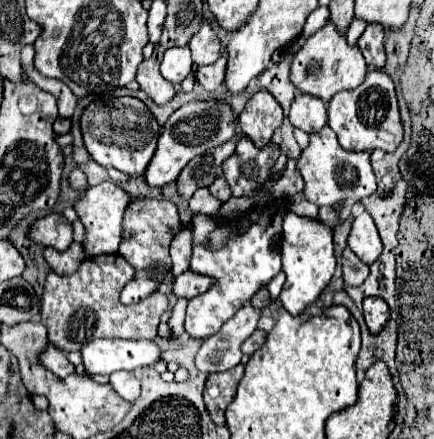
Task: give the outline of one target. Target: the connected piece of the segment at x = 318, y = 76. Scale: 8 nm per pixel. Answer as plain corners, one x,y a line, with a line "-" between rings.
331,20
319,32
315,32
311,38
305,40
303,48
295,54
295,60
291,64
293,84
301,92
309,92
327,102
333,98
333,94
341,90
357,88
357,84
365,80
365,72
367,72
367,66
359,46
349,46
345,40
345,34
339,32

